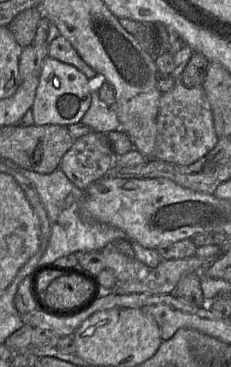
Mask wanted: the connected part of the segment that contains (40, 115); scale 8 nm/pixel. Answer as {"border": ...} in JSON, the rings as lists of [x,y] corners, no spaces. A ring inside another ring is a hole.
{"border":[[[52,57],[43,61],[36,96],[32,105],[36,125],[69,126],[80,122],[92,101],[93,82],[72,65]]]}

